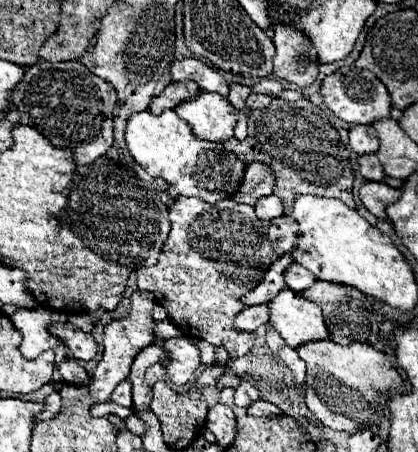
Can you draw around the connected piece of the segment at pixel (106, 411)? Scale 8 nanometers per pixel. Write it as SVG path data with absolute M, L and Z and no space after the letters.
M108 401L96 406L92 406L90 409L90 414L96 417L113 414L125 420L125 418L132 414L132 410L131 408L126 408L112 401Z

